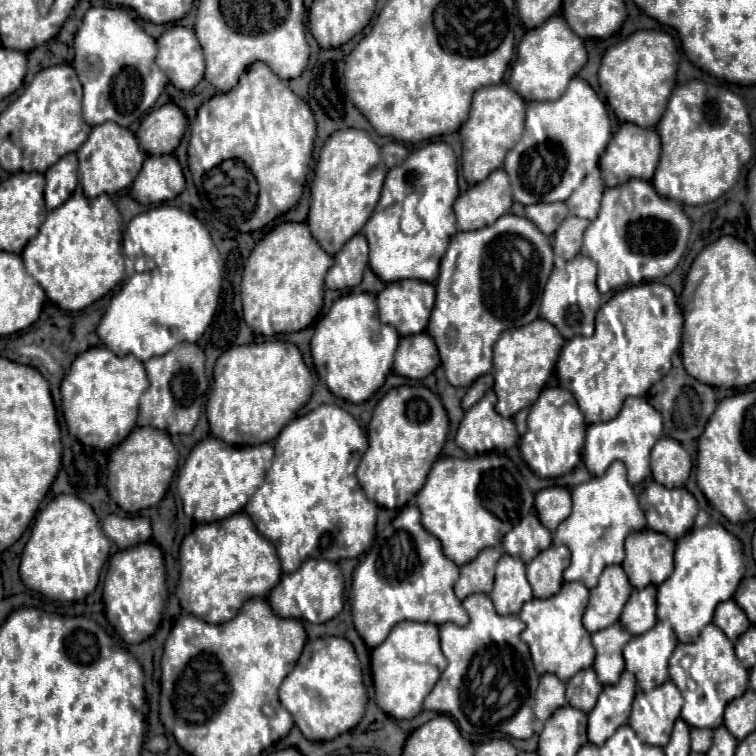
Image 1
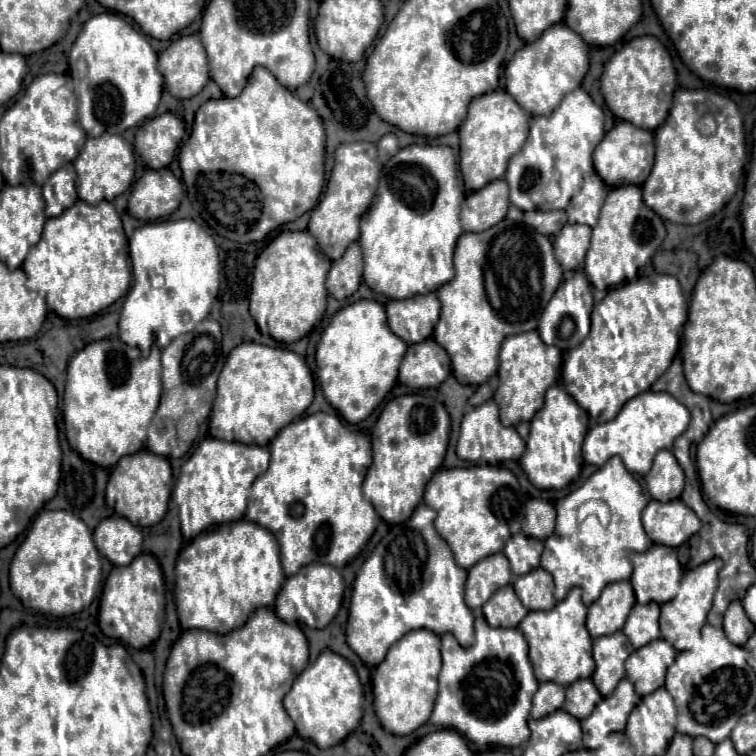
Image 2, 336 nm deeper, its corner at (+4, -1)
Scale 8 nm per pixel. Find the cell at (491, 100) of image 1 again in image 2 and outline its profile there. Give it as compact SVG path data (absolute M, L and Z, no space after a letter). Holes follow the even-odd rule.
M494 90L474 98L468 108L468 116L462 122L460 134L460 172L468 190L480 190L488 182L502 178L508 166L508 158L516 154L528 136L530 116L518 106L518 102L506 90Z

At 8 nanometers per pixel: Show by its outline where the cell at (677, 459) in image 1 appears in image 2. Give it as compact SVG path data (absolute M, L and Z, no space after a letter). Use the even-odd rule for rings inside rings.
M660 450L656 454L652 470L646 476L646 486L650 496L660 502L680 498L684 490L684 472L670 450Z

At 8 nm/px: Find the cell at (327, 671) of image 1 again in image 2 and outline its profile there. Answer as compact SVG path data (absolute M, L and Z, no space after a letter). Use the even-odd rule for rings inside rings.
M322 650L316 662L300 672L284 698L284 708L296 724L302 738L312 740L318 748L330 748L342 742L362 720L362 684L354 666L332 650Z

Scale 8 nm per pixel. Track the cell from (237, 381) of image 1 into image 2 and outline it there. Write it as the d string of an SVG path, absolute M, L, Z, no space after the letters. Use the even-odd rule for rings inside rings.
M244 342L236 346L218 378L218 392L210 412L210 434L226 442L268 446L270 440L314 398L312 374L298 354L264 344Z

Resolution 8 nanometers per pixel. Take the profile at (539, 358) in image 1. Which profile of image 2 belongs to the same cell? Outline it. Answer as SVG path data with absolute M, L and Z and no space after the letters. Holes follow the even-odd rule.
M536 330L508 336L500 350L500 366L498 366L500 384L494 392L494 402L500 408L500 422L504 426L514 426L522 420L524 422L532 420L536 410L540 410L540 406L544 404L546 390L552 384L556 384L560 366L562 366L560 350L556 350L556 346L544 346Z

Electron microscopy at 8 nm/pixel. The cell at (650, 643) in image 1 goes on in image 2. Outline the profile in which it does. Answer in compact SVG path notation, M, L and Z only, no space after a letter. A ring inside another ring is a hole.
M664 638L652 640L628 656L626 678L636 686L638 696L646 696L664 686L666 668L674 662L674 658L676 650Z

